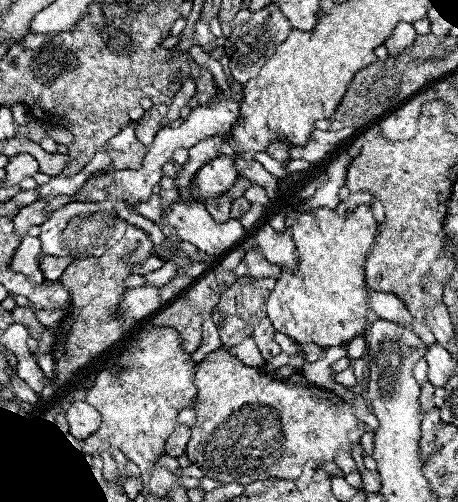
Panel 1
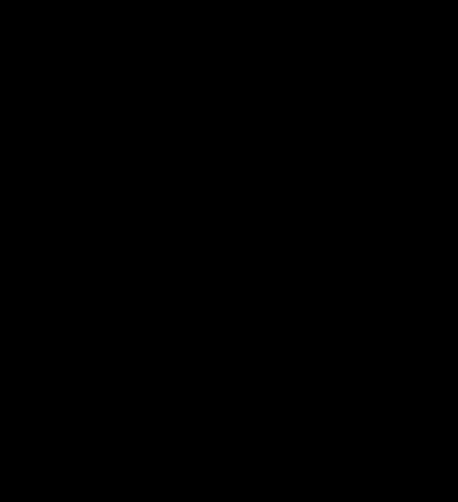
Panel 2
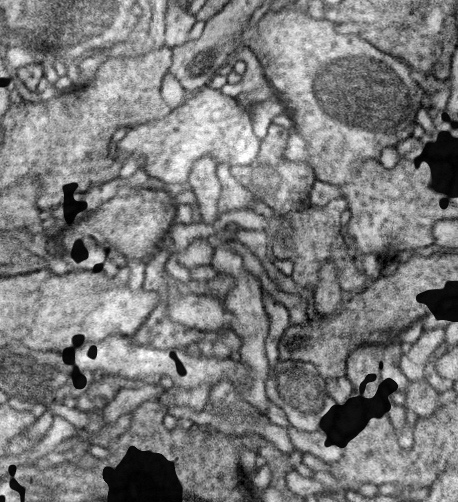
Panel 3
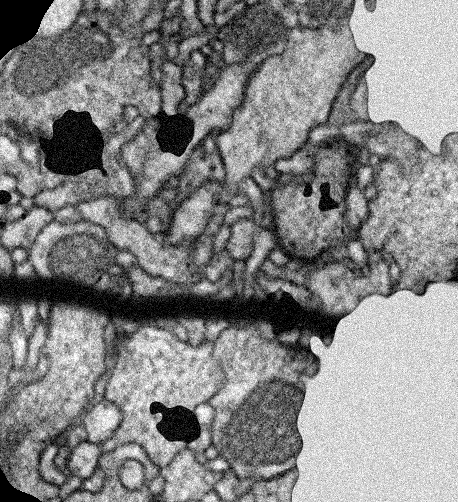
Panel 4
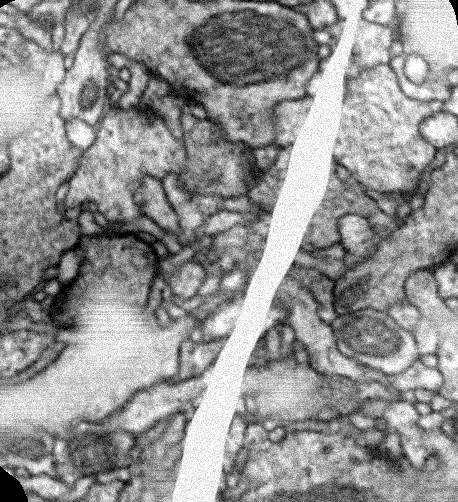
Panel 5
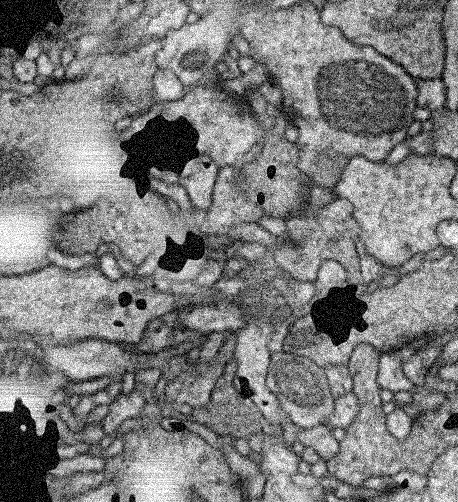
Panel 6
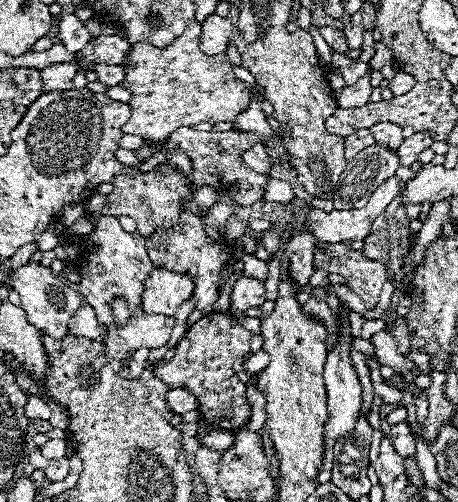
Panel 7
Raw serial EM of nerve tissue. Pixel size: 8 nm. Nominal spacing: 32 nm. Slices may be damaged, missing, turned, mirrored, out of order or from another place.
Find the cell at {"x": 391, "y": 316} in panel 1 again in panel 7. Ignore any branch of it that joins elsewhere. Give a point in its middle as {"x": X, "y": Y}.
{"x": 86, "y": 324}

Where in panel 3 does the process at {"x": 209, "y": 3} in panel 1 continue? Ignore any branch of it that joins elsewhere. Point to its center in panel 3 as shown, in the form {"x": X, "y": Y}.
{"x": 23, "y": 443}

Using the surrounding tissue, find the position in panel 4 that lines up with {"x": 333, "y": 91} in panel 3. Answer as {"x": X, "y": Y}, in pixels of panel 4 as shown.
{"x": 286, "y": 403}

